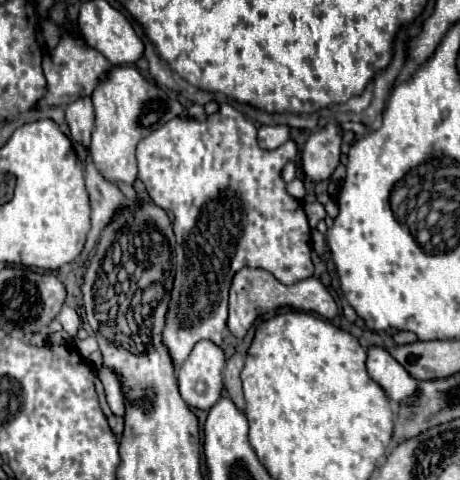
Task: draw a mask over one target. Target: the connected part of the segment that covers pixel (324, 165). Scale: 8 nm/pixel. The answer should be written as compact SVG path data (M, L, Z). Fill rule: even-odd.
M328 124L324 130L312 134L300 156L302 172L312 182L328 180L334 168L340 162L340 144L342 144L342 130L338 124Z

